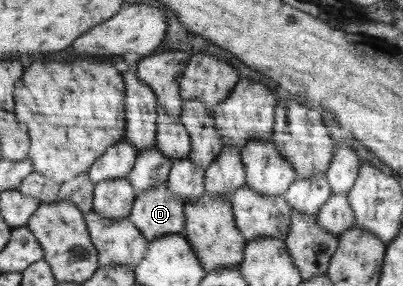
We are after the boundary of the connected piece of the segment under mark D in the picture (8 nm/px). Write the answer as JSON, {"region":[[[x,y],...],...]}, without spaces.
{"region":[[[167,181],[136,195],[128,217],[149,245],[158,238],[187,232],[186,207],[181,197],[169,191]]]}

